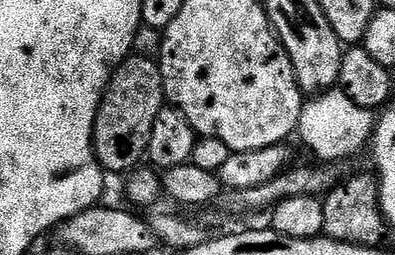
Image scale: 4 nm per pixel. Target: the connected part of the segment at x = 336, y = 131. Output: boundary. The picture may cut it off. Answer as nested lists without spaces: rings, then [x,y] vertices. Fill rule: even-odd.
[[[336,86],[304,101],[299,115],[297,137],[299,136],[300,142],[317,157],[327,160],[323,162],[333,164],[336,163],[335,160],[349,158],[362,147],[366,147],[374,121],[374,115],[368,109],[355,104]]]

